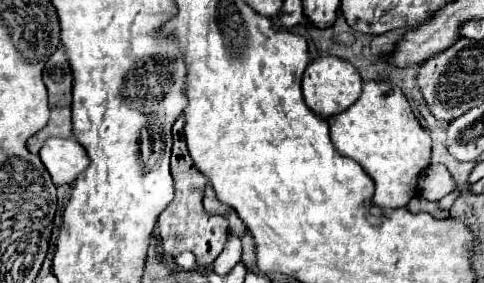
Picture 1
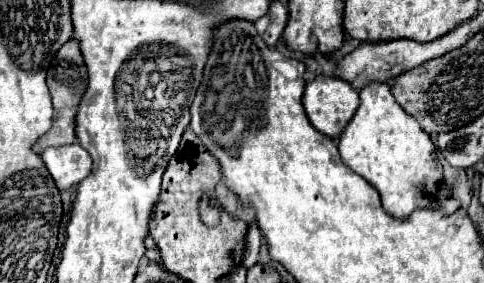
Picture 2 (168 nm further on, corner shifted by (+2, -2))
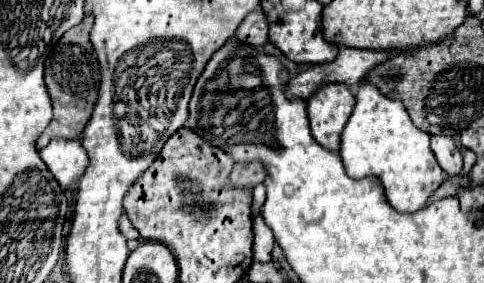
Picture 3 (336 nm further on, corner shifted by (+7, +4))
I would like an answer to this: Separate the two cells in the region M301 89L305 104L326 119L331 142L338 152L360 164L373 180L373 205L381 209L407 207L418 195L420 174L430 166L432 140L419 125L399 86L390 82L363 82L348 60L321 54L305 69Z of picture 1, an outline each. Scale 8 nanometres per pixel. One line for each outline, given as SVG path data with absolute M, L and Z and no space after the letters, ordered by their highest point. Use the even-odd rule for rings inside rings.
M321 54L312 59L302 76L301 89L305 104L323 119L340 114L353 105L362 93L364 82L359 71L348 60L333 54Z
M364 82L357 101L326 121L338 152L360 164L373 180L373 205L381 209L407 207L418 195L420 174L430 166L432 140L419 125L399 86L390 82Z

